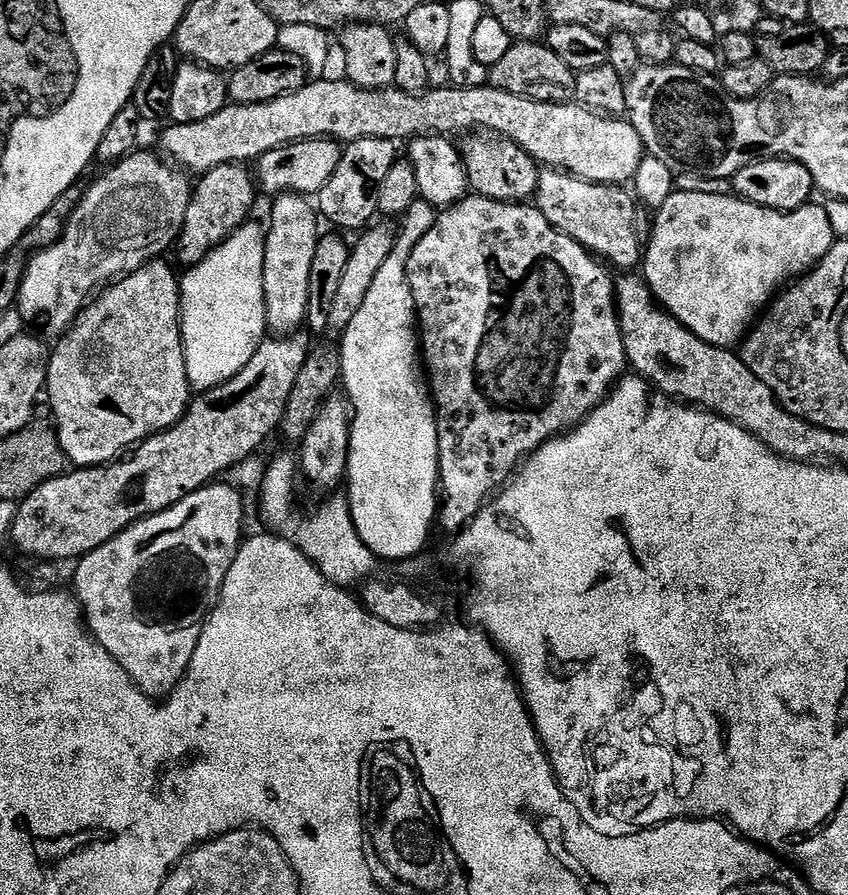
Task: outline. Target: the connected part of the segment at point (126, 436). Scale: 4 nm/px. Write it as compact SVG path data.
M157 258L144 264L138 270L129 272L127 276L121 276L119 280L107 285L85 307L84 311L77 316L76 321L67 332L63 333L55 341L48 357L48 387L46 389L46 400L52 403L51 419L56 426L56 433L60 439L60 445L65 457L69 461L73 460L73 465L82 468L95 468L111 464L121 454L127 453L129 449L153 436L156 432L164 432L168 428L174 427L177 422L184 417L184 411L189 406L194 396L194 389L188 383L186 374L186 354L184 353L184 339L180 329L180 282L181 277L176 276L176 272L167 264L167 259Z

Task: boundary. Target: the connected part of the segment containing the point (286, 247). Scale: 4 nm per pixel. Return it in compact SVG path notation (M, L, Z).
M295 194L275 197L272 225L264 242L264 297L268 327L276 334L291 334L305 323L310 298L310 266L314 266L314 250L322 229L316 225L318 212L307 199Z

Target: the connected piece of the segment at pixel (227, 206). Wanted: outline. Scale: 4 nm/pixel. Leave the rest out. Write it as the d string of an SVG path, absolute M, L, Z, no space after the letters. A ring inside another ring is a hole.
M220 164L195 181L192 201L186 210L186 222L180 231L180 239L174 253L184 266L201 264L208 255L227 241L228 237L239 233L244 219L252 212L258 197L258 184L251 171L244 164Z

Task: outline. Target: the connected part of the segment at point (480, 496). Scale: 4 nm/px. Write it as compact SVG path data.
M469 194L451 208L445 208L439 213L440 216L428 228L428 233L417 242L416 245L411 245L408 253L408 285L414 294L414 302L416 303L416 314L418 317L418 335L420 338L420 347L422 349L422 364L426 372L426 379L430 385L432 393L432 402L436 406L436 425L438 426L438 450L440 451L440 483L439 487L442 489L443 499L438 504L438 524L439 527L444 527L449 534L455 534L467 528L470 521L475 518L480 511L483 510L484 505L489 503L503 489L504 485L508 483L510 477L519 469L522 461L531 456L533 452L543 446L553 436L561 435L573 428L589 416L592 411L599 406L604 400L605 396L612 391L617 380L625 375L626 365L628 359L624 353L624 343L620 334L620 317L616 310L616 301L614 299L614 280L613 277L608 277L602 267L604 267L593 253L589 252L587 248L583 248L578 242L574 242L570 237L562 235L562 233L554 226L550 226L550 222L546 222L546 218L539 210L531 203L521 202L519 204L507 204L506 202L498 202L491 200L485 196L478 196Z

